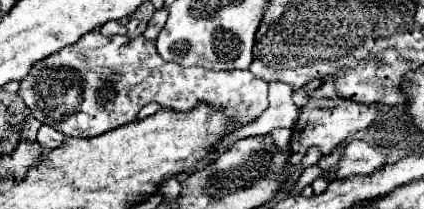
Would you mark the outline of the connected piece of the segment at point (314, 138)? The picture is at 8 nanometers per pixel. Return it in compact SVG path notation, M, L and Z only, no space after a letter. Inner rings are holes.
M328 77L324 81L324 85L316 91L310 93L310 103L306 107L302 107L302 113L296 121L296 127L292 129L292 141L290 141L290 149L292 149L292 157L290 157L290 163L292 165L298 165L302 161L302 157L306 155L306 151L316 145L322 149L324 155L328 155L332 149L336 149L342 141L346 141L348 137L352 137L354 133L366 129L376 117L376 105L362 105L362 103L354 103L354 101L348 101L348 99L342 99L338 97L336 89L334 89L334 79ZM322 97L330 97L334 99L338 105L334 109L318 109L318 101Z

